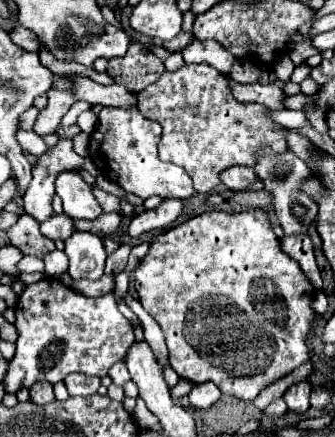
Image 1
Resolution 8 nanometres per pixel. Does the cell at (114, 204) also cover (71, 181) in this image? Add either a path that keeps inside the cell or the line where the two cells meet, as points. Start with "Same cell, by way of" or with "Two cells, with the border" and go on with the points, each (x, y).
Two cells, with the border (91, 187), (94, 197), (97, 198), (98, 203), (102, 206), (103, 212)

